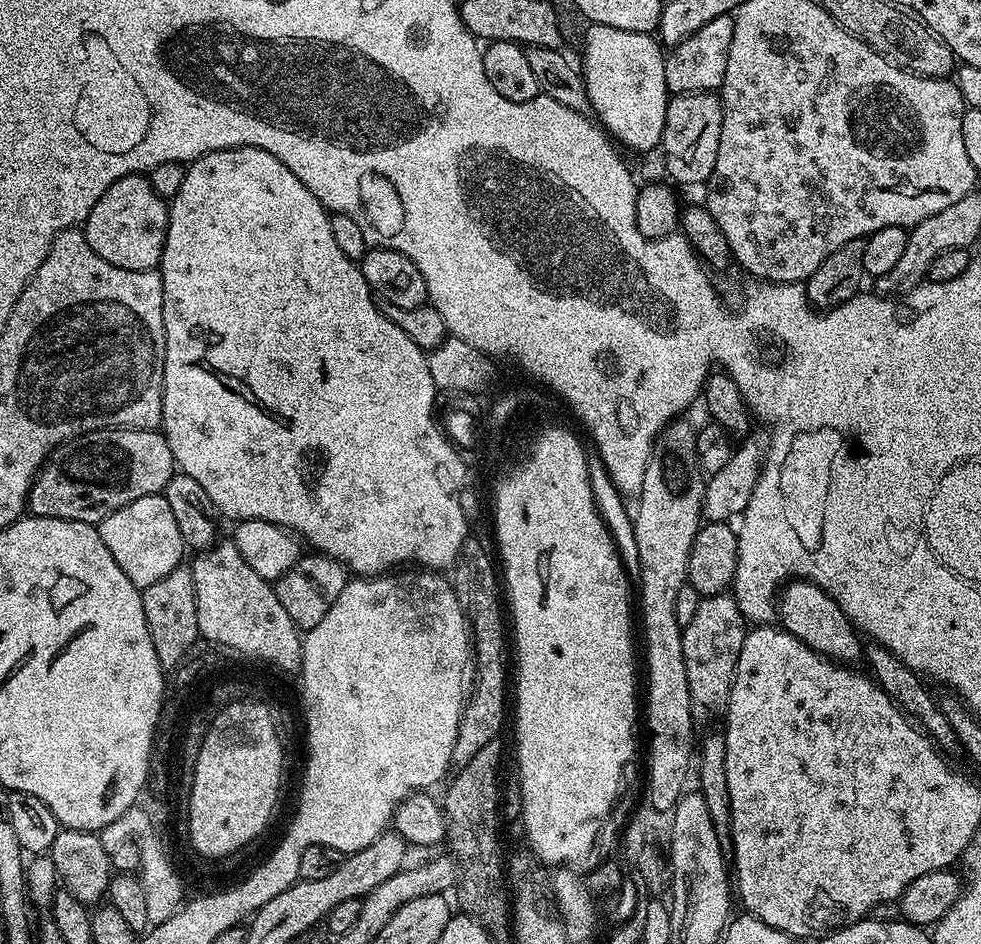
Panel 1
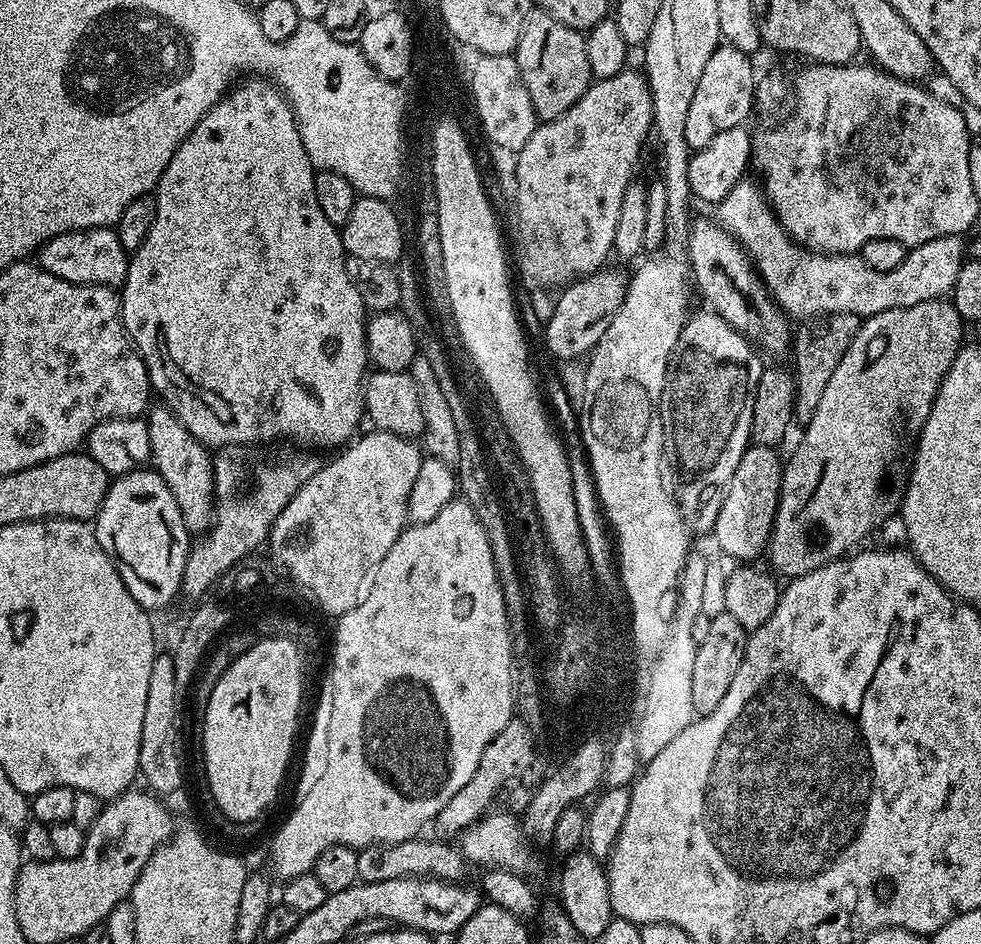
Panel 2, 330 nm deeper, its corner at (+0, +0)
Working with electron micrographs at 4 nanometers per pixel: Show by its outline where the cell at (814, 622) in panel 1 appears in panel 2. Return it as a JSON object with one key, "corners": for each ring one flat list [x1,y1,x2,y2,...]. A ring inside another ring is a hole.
{"corners":[[752,444,742,454,734,478,724,495,722,510,718,510,716,525,711,535,716,536,716,544,729,556,732,562,752,562,755,556,763,557,768,539,772,536,772,523,776,517,776,507,780,501,780,473,782,460,776,457,776,448]]}

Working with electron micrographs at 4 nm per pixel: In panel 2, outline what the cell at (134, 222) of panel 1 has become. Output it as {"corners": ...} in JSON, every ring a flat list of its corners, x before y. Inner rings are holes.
{"corners":[[115,227,83,228,43,241,38,252,38,263,50,274,75,284,97,284,117,290,123,289,128,273,130,254,118,242]]}

